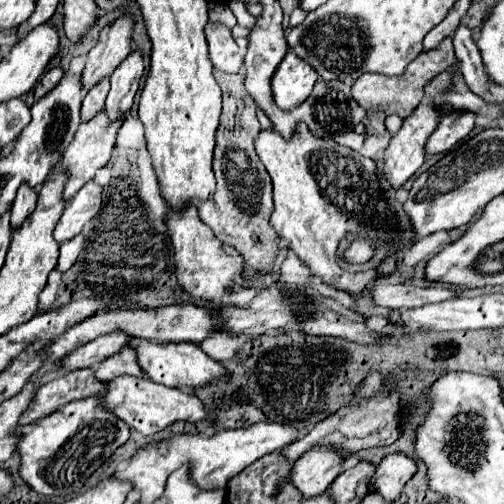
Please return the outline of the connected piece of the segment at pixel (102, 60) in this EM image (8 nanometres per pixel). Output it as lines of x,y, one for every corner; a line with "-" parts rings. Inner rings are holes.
125,12
101,30
99,42
87,56
87,64
83,70
83,86
91,88
101,78
111,76
119,62
125,56
129,56
133,44
133,26
135,26
133,14

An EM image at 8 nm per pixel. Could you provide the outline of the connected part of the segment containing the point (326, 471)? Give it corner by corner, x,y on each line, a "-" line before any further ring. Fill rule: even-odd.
313,448
305,452
291,472
291,484
301,492
303,500
323,494
341,472
343,456
331,448

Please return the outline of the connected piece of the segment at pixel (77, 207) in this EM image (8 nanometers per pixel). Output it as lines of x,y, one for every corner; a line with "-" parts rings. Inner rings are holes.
89,180
73,198
71,204
65,208
63,216
59,218
55,226
55,240
61,244
65,240
71,240
81,232
81,228
97,216
103,204
103,186

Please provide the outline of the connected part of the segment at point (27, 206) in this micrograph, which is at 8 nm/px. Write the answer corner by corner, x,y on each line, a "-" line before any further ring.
21,184
11,210
11,226
17,228
35,210
35,204
37,204
37,190
29,188
29,184

